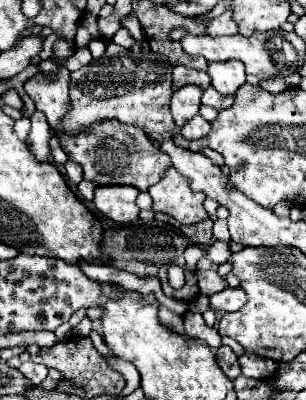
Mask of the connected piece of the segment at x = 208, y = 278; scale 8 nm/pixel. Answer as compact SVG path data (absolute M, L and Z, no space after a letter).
M212 268L212 270L202 270L198 272L198 286L200 286L200 292L206 294L206 296L212 296L216 292L222 292L228 284L226 280Z

